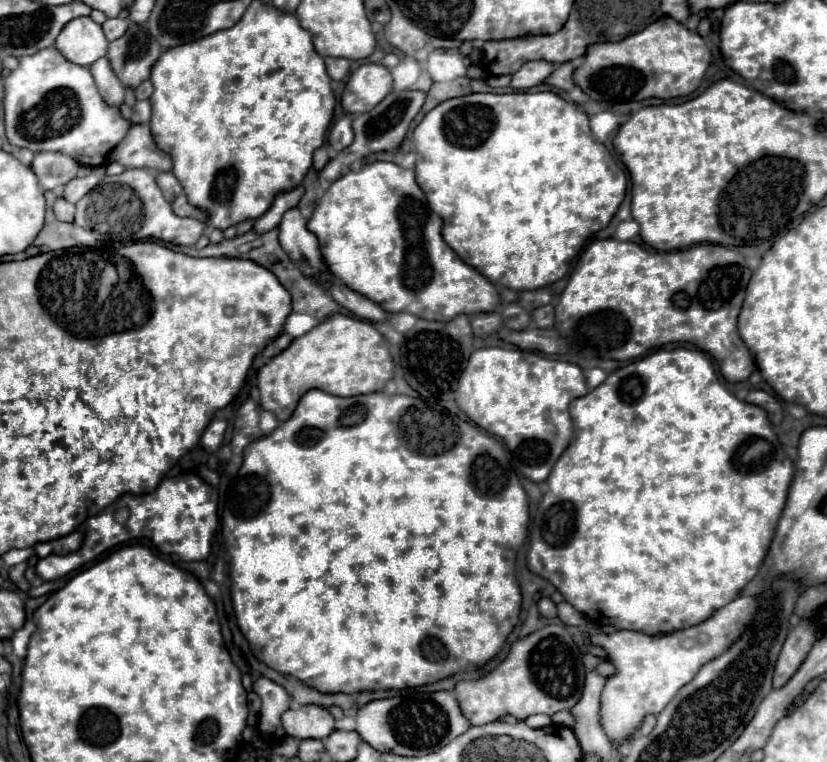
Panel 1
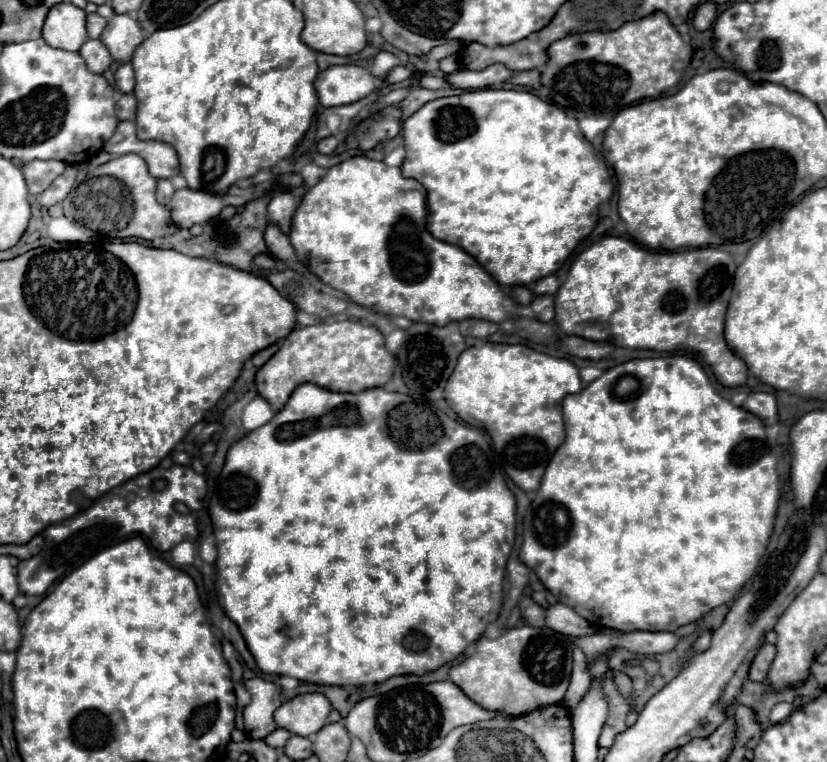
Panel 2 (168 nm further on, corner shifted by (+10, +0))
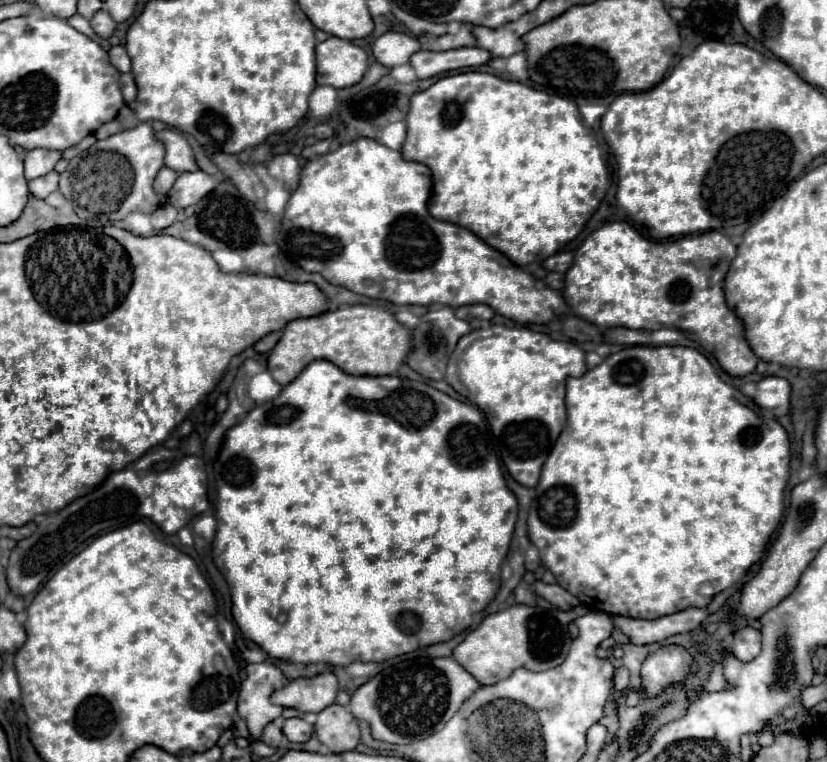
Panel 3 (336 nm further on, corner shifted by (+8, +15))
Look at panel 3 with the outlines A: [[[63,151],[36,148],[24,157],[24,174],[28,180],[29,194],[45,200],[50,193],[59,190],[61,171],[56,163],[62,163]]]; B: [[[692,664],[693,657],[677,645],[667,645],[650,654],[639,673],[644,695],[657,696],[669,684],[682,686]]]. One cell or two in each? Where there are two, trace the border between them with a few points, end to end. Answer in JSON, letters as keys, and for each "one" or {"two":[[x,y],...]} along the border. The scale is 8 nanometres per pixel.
{"A":{"two":[[56,169],[42,176],[37,176],[29,182]]},"B":"one"}

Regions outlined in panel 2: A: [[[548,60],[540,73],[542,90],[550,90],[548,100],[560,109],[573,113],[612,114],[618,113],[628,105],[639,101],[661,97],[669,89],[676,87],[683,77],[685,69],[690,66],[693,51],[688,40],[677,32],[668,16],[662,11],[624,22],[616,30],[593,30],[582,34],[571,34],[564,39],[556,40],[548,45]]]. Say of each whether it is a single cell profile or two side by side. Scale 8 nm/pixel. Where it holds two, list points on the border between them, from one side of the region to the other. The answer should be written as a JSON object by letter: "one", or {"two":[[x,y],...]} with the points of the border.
{"A":"one"}

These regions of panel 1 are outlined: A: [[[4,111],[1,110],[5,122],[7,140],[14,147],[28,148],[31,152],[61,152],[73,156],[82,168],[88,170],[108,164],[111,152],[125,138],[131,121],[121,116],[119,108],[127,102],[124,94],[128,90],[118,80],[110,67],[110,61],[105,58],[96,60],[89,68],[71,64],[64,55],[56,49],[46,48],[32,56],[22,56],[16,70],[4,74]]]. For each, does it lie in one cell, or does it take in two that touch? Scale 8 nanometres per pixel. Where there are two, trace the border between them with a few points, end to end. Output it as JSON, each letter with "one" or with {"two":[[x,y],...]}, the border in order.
{"A":{"two":[[90,69],[89,71],[95,86],[103,101],[107,105],[118,108]]}}

